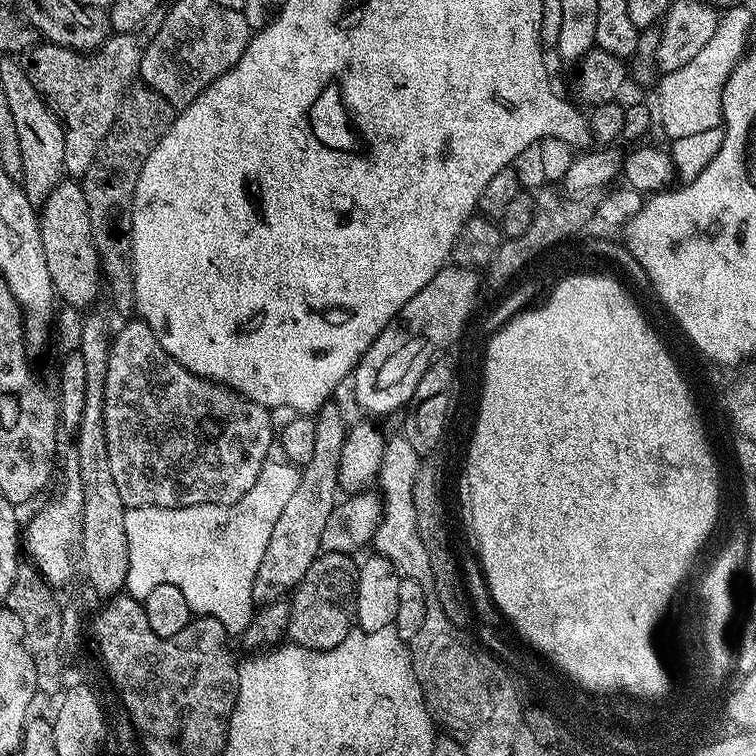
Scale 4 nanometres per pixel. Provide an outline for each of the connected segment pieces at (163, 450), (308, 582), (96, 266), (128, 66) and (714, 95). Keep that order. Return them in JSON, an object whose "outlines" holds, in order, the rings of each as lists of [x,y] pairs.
{"outlines":[[[[136,324],[115,333],[104,387],[106,450],[125,509],[238,502],[254,486],[259,471],[270,460],[268,451],[274,448],[274,427],[269,409],[245,400],[233,388],[195,376],[162,350],[162,342],[154,338],[147,324]]],[[[324,552],[306,570],[290,596],[287,639],[299,648],[325,652],[342,642],[354,628],[358,564],[347,552]]],[[[65,178],[61,180],[54,190],[39,205],[40,233],[42,234],[42,250],[46,250],[46,266],[50,269],[52,285],[56,287],[57,297],[64,300],[72,308],[88,308],[102,294],[102,273],[100,271],[100,256],[96,253],[96,247],[92,241],[92,227],[90,226],[90,214],[86,206],[86,194],[83,187],[75,179]]],[[[163,7],[154,10],[142,26],[109,36],[103,48],[87,54],[47,42],[37,43],[28,49],[23,61],[26,74],[30,82],[34,82],[34,90],[38,90],[64,127],[64,170],[69,177],[84,177],[95,162],[100,143],[116,120],[120,101],[139,77],[146,46],[152,36],[162,30],[164,13]]],[[[733,4],[723,9],[718,29],[706,42],[695,58],[680,66],[678,70],[665,73],[658,82],[658,106],[656,114],[658,122],[667,139],[673,140],[695,135],[700,131],[714,129],[721,125],[723,112],[721,110],[721,91],[725,88],[729,74],[733,71],[737,61],[745,53],[746,33],[749,32],[754,18],[751,10],[746,6]]]]}

